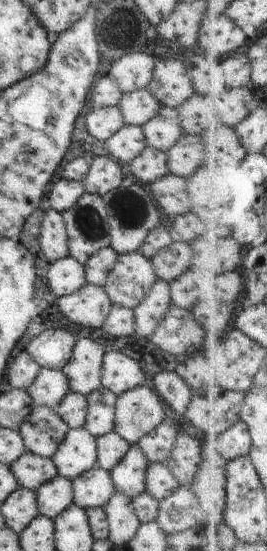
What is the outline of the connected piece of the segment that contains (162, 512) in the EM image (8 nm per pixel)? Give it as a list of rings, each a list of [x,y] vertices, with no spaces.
[[[179,486],[169,497],[159,500],[156,522],[167,534],[205,526],[205,515],[197,496]]]

